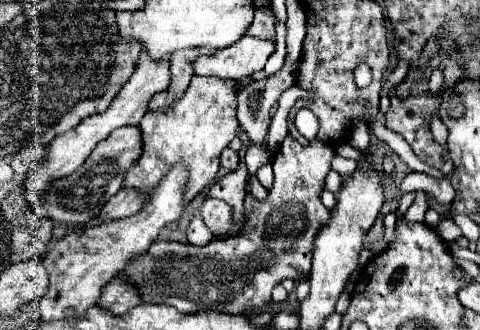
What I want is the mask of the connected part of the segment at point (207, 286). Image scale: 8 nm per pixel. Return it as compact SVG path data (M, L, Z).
M287 136L273 160L275 182L267 200L259 202L251 194L245 198L249 220L243 236L211 240L207 246L155 242L151 252L131 262L121 278L139 288L143 302L169 304L185 314L199 310L227 314L265 310L275 284L285 278L303 280L309 276L315 234L331 218L331 212L321 204L321 192L333 156L335 150L325 142L313 140L309 146L301 146Z

